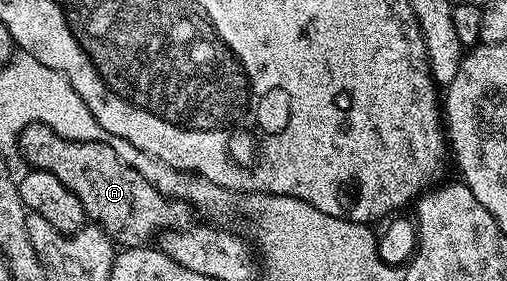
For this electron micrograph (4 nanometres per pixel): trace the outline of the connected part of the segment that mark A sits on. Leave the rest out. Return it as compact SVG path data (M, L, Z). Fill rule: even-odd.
M29 124L18 138L18 148L31 169L56 174L84 206L87 217L110 235L115 245L122 248L144 248L153 238L179 228L191 227L191 205L185 200L169 200L144 174L132 170L120 158L106 140L80 142L60 138L48 126Z

